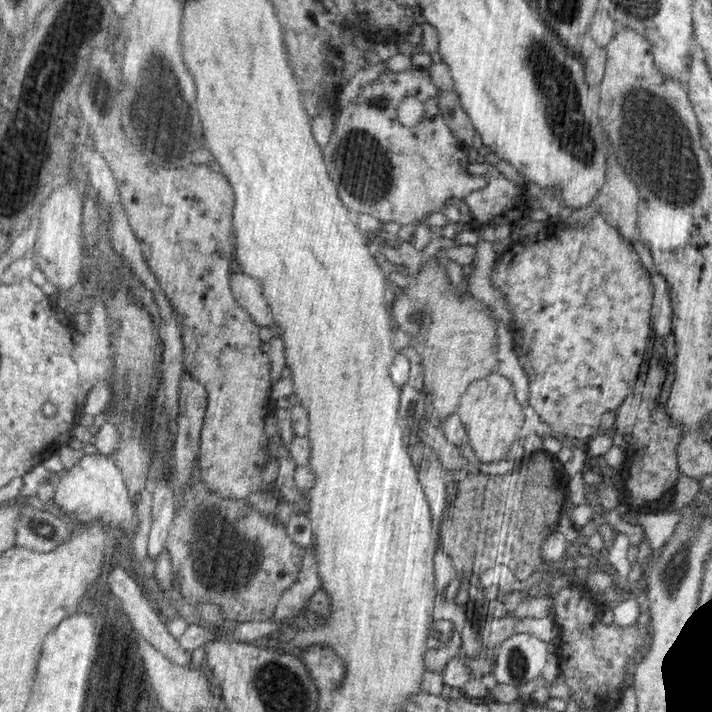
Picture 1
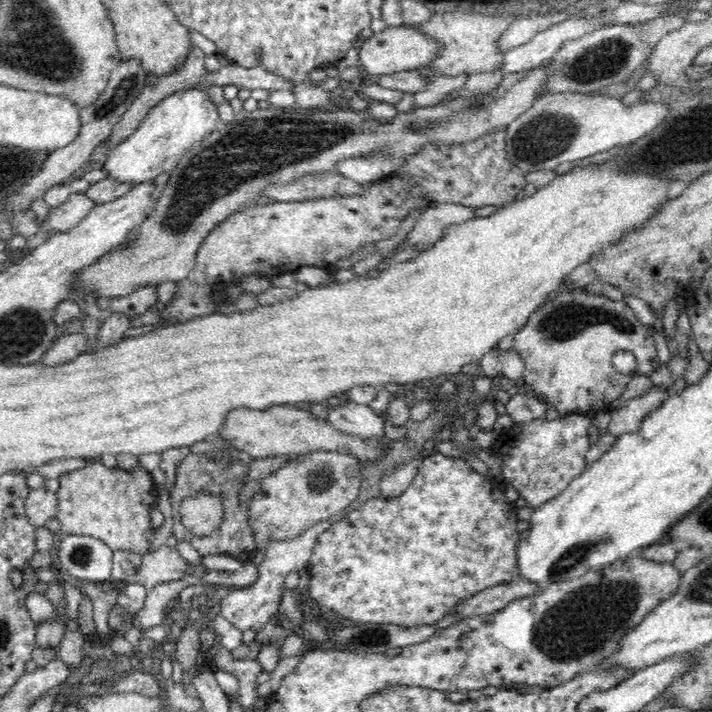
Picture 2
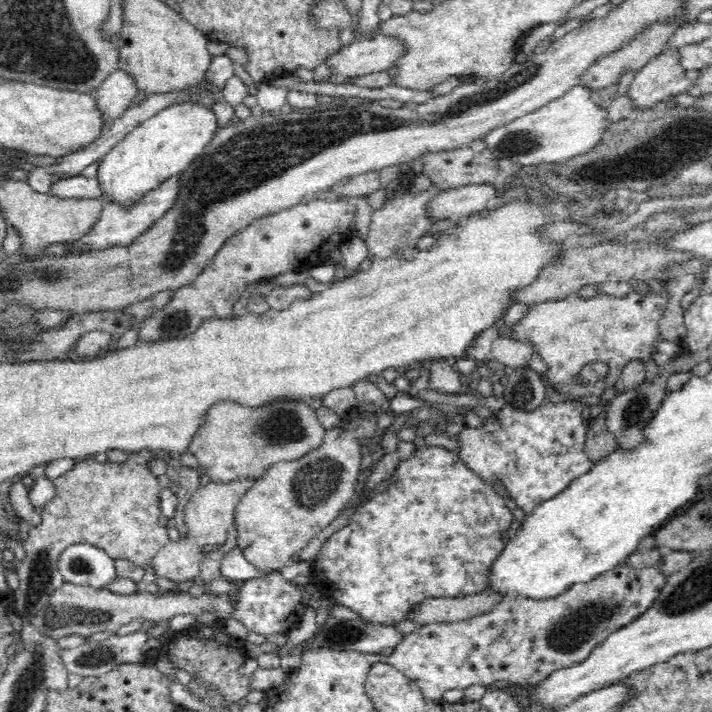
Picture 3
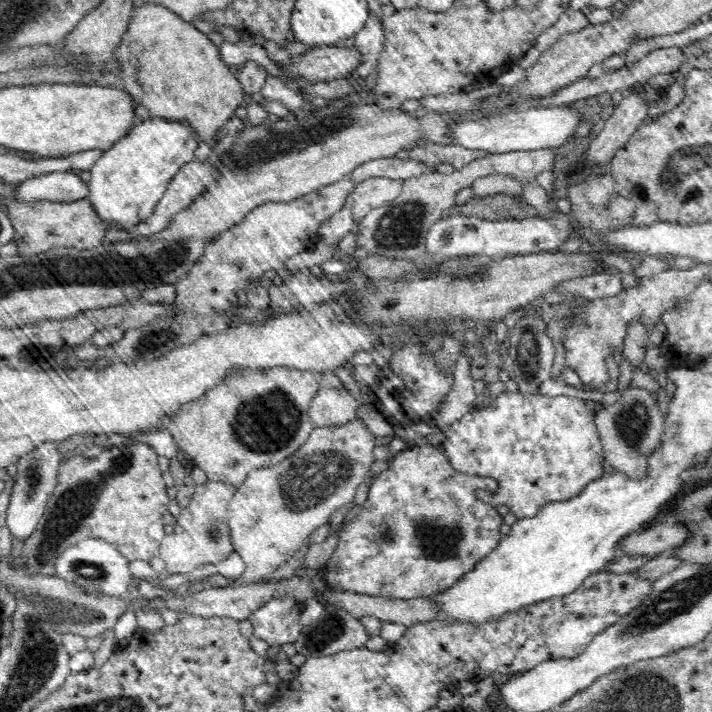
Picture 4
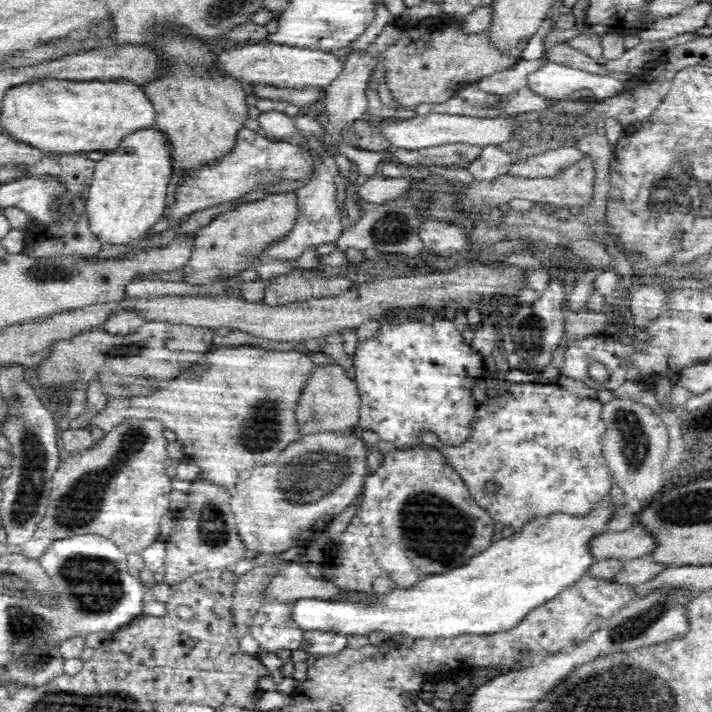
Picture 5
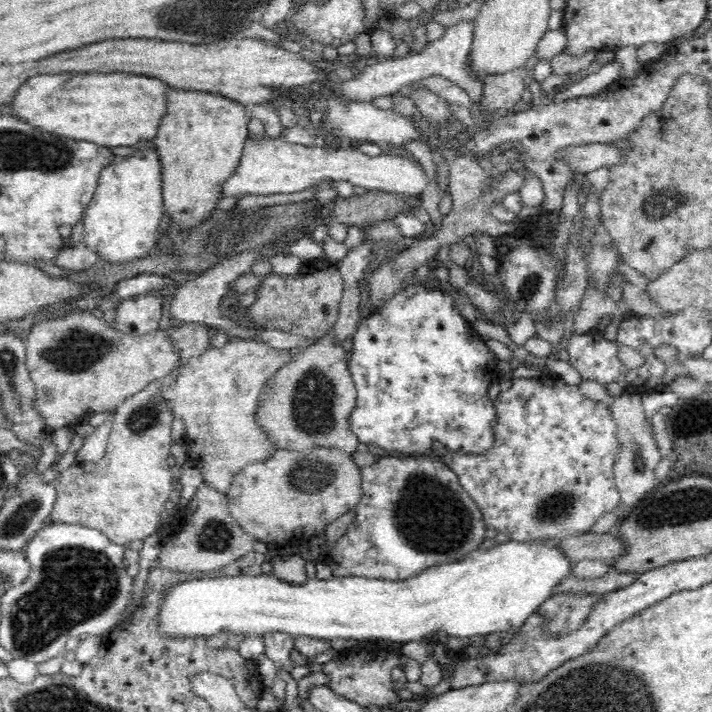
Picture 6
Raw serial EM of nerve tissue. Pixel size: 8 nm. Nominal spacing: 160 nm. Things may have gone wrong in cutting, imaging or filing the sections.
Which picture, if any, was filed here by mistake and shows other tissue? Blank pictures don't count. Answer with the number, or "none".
none

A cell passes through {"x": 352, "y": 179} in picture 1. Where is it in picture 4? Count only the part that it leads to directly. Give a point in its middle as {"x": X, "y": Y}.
{"x": 606, "y": 322}

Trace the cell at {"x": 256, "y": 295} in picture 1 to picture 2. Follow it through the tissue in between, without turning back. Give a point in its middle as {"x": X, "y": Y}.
{"x": 432, "y": 228}

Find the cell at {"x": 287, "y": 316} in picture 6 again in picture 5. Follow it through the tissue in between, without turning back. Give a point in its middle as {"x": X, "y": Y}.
{"x": 298, "y": 285}

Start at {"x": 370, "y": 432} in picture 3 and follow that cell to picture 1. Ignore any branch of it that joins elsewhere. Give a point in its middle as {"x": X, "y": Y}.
{"x": 489, "y": 407}

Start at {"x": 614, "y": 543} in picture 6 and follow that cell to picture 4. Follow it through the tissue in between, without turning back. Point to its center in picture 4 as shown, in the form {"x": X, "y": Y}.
{"x": 659, "y": 540}

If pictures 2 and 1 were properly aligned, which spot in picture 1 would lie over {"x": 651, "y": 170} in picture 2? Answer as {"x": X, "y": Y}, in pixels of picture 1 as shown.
{"x": 218, "y": 34}

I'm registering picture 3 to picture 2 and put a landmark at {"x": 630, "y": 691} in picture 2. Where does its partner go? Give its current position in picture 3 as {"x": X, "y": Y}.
{"x": 638, "y": 693}

